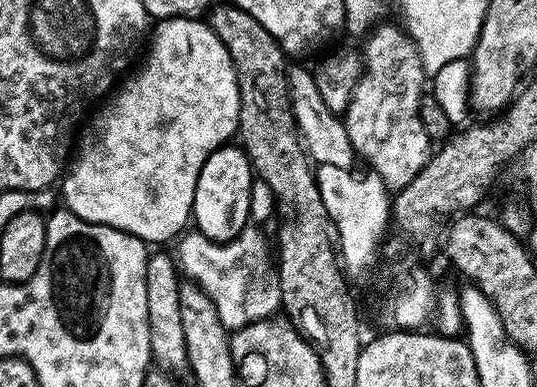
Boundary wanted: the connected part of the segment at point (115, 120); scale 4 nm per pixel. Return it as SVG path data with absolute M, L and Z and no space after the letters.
M178 17L158 22L156 26L153 48L145 64L124 80L125 87L118 86L100 104L101 112L94 123L84 124L85 132L83 127L75 147L73 168L71 163L60 187L65 194L64 206L80 219L88 223L107 223L144 239L149 245L165 245L168 239L176 240L190 222L195 185L207 157L226 146L232 135L234 138L238 134L241 102L231 57L208 22L197 17Z

